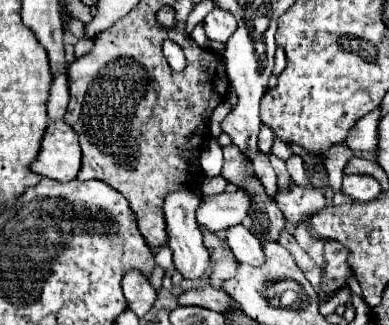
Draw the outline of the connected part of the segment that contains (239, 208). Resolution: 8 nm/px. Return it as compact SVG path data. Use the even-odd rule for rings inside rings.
M236 190L232 194L224 192L218 196L204 196L196 210L196 220L200 226L218 232L234 224L242 224L254 204L254 196L246 190Z

